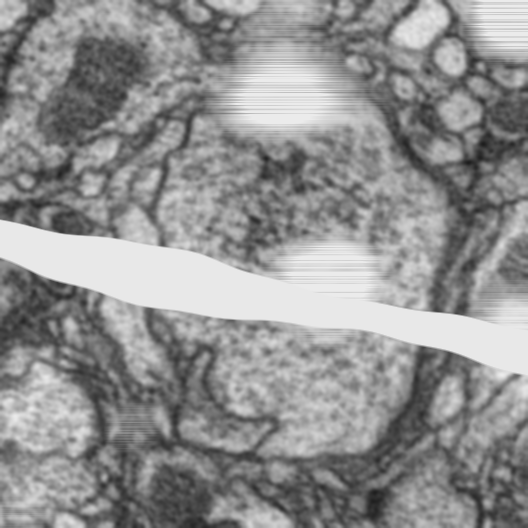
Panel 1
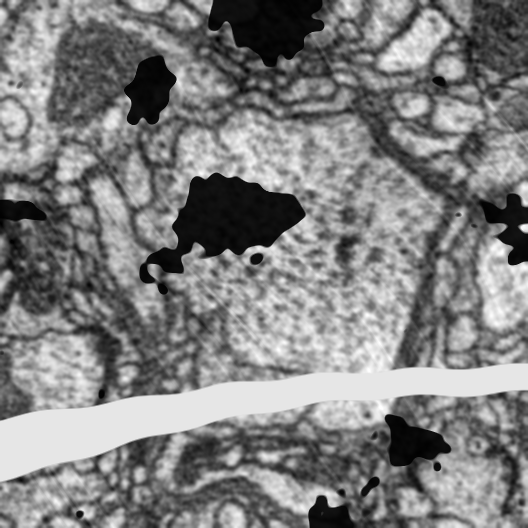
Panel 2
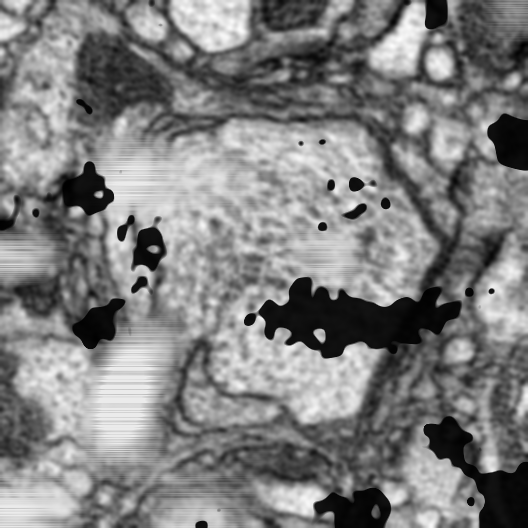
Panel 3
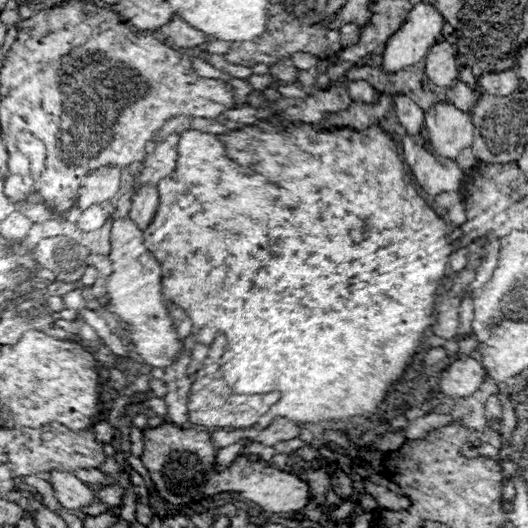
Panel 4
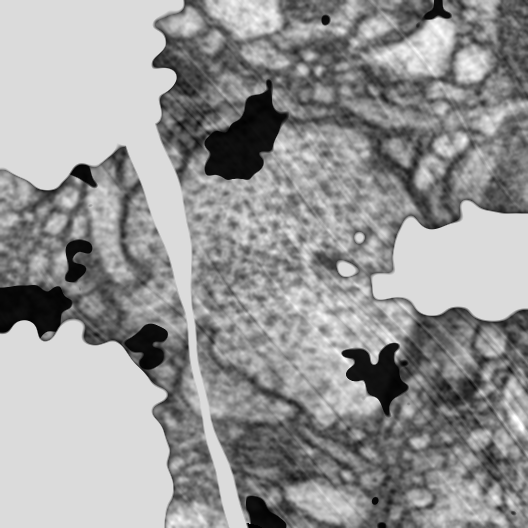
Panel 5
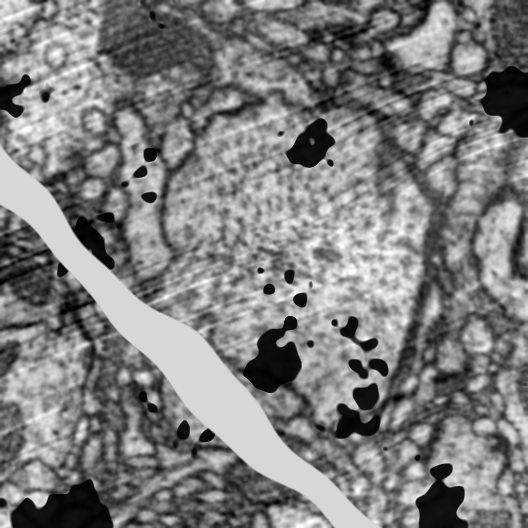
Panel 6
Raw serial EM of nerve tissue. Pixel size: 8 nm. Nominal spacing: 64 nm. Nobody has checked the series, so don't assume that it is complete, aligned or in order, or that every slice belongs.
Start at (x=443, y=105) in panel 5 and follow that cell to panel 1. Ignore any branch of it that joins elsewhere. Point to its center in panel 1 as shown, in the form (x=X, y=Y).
(x=402, y=85)

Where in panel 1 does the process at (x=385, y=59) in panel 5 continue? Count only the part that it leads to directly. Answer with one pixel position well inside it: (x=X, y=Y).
(x=432, y=17)

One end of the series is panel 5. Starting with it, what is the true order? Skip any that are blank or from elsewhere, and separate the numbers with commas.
5, 6, 3, 2, 4, 1

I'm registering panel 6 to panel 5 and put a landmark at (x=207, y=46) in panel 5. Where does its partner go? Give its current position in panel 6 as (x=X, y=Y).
(x=219, y=15)

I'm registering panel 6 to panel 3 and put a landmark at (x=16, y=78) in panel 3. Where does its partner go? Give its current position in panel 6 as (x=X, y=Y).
(x=31, y=57)

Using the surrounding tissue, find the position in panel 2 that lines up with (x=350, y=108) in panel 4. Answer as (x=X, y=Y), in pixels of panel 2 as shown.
(x=327, y=95)

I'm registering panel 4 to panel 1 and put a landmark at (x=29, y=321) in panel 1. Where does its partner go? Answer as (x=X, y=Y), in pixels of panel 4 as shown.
(x=30, y=299)

